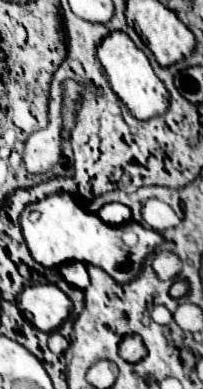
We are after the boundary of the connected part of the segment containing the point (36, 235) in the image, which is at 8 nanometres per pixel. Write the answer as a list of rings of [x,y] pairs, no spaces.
[[[50,195],[28,205],[20,215],[20,225],[28,249],[36,263],[52,269],[66,261],[90,263],[106,271],[116,283],[127,283],[137,277],[148,255],[164,241],[162,233],[146,229],[136,221],[122,225],[106,225],[96,213],[88,213],[76,205],[72,195]]]

